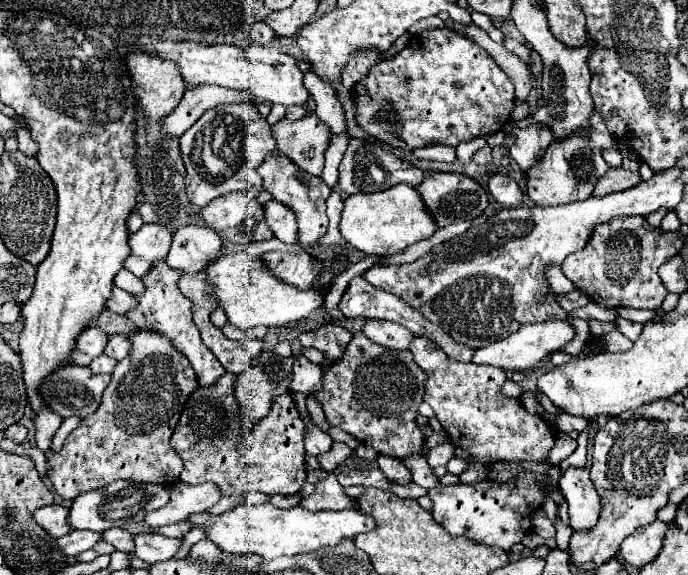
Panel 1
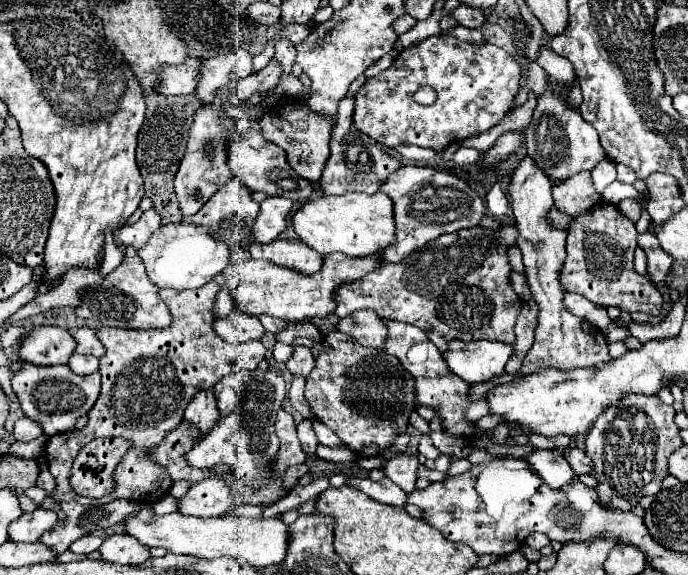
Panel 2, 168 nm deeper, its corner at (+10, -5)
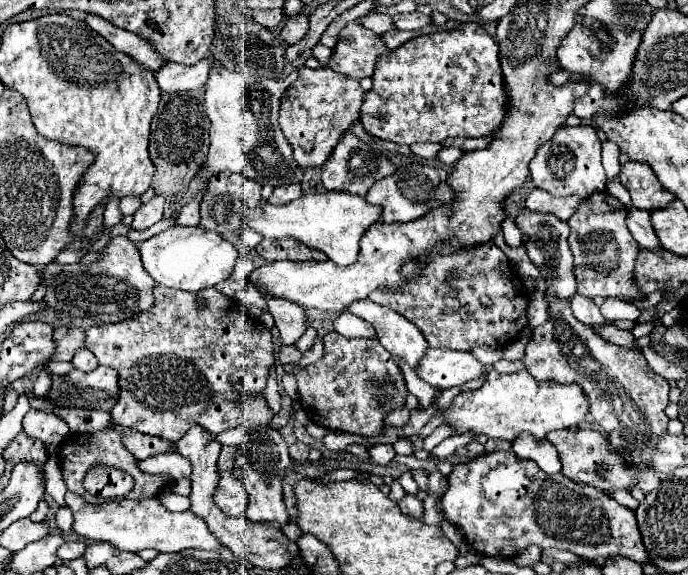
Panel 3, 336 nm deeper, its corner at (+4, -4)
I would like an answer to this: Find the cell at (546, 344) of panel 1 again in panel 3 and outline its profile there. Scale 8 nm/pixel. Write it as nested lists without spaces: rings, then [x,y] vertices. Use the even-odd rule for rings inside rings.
[[[429,349],[427,357],[423,357],[417,375],[437,389],[445,387],[461,387],[467,381],[479,379],[485,371],[485,365],[475,359],[473,353],[457,351],[457,349]]]

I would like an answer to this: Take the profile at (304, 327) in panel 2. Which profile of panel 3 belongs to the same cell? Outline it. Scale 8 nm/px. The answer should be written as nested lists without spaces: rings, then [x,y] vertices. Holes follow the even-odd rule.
[[[267,301],[269,313],[275,317],[275,327],[283,345],[293,345],[305,333],[305,309],[291,305],[289,301]]]

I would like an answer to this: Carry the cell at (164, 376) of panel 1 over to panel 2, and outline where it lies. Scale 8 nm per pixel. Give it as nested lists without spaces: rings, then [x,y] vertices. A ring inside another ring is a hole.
[[[209,282],[197,290],[159,290],[159,298],[169,306],[173,322],[167,328],[161,330],[125,330],[125,328],[99,328],[97,330],[97,338],[105,348],[105,354],[101,356],[101,364],[99,364],[99,372],[103,376],[103,384],[101,384],[101,394],[99,400],[95,402],[95,406],[89,412],[89,422],[83,430],[71,430],[65,434],[57,434],[51,436],[47,446],[45,446],[45,456],[47,456],[47,466],[49,472],[55,476],[57,480],[57,490],[53,492],[53,500],[55,502],[69,502],[75,500],[83,506],[99,506],[103,502],[109,500],[133,500],[133,502],[143,502],[143,504],[155,504],[161,498],[165,498],[171,490],[173,480],[169,478],[169,472],[163,466],[157,466],[151,458],[149,458],[149,448],[153,448],[157,442],[161,442],[171,430],[175,430],[181,420],[183,420],[183,412],[187,408],[187,404],[193,400],[193,396],[201,390],[213,390],[215,384],[229,374],[235,374],[237,370],[255,370],[257,364],[265,358],[267,350],[265,346],[257,340],[257,342],[249,342],[249,344],[233,344],[233,342],[221,342],[221,338],[217,338],[217,334],[213,334],[213,322],[215,322],[215,314],[213,314],[213,302],[215,302],[215,294],[219,292],[219,284],[217,282]],[[101,436],[121,436],[131,440],[133,448],[123,456],[123,460],[119,462],[117,470],[115,470],[115,492],[109,494],[107,498],[101,500],[91,500],[91,498],[83,498],[79,494],[75,494],[75,490],[69,484],[69,470],[71,464],[77,456],[77,452],[89,444],[95,438]]]

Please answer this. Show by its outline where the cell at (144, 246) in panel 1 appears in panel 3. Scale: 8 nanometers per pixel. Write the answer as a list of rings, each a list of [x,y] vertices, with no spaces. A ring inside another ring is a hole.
[[[155,197],[155,199],[151,199],[149,203],[145,203],[145,205],[141,205],[141,209],[133,215],[133,223],[131,223],[131,227],[135,229],[135,231],[145,231],[145,229],[149,229],[151,225],[155,225],[159,219],[163,219],[163,197]]]

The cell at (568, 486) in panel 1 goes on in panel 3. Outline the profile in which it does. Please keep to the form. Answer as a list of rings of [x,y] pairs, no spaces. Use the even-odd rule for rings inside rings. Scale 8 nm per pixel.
[[[523,433],[515,439],[513,451],[523,459],[535,461],[547,475],[561,473],[561,469],[563,469],[555,445],[551,445],[547,439],[535,439],[529,433]]]

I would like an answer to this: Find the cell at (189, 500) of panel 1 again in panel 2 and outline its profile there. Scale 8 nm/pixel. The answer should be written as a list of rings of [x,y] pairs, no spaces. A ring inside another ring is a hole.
[[[223,478],[197,482],[179,500],[179,512],[187,516],[223,516],[235,508],[233,488]]]

